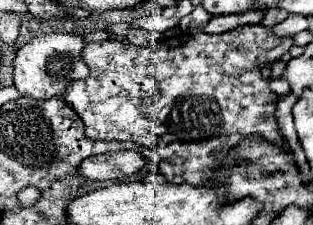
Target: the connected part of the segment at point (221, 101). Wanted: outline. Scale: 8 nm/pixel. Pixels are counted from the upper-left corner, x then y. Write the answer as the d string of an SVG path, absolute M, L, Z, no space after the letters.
M247 25L247 27L237 27L219 35L209 35L205 31L195 31L195 33L181 33L177 35L177 45L175 47L135 47L135 45L123 45L119 41L101 41L101 43L87 43L83 49L83 59L89 65L91 75L87 79L81 79L77 83L69 85L69 91L65 91L65 101L69 107L73 107L77 111L77 115L83 119L85 123L85 137L91 141L133 141L137 145L145 145L153 151L157 151L157 155L161 157L159 169L165 175L167 183L187 183L187 185L205 185L205 181L211 177L213 169L217 169L223 161L223 157L227 155L227 151L231 147L235 147L241 139L253 135L253 133L261 133L263 139L271 141L271 143L279 143L283 147L287 147L283 135L279 133L277 121L275 121L275 105L277 105L277 95L269 89L269 81L265 77L261 77L261 67L267 63L275 63L281 59L281 55L285 51L289 51L291 47L291 37L275 37L273 33L269 33L265 27L261 25Z

